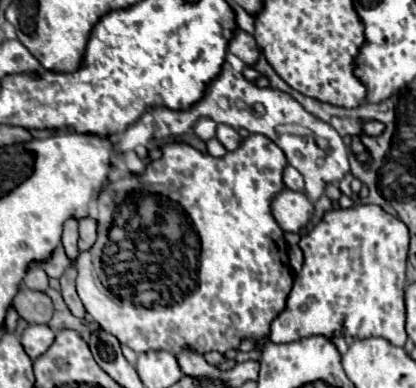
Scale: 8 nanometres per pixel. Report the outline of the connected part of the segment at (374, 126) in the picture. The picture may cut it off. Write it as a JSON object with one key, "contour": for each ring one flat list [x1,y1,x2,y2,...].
{"contour":[[366,121,362,127,362,135,368,135,368,137,380,137,382,133,384,133,384,123,380,121]]}

